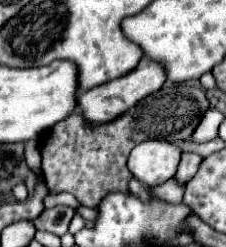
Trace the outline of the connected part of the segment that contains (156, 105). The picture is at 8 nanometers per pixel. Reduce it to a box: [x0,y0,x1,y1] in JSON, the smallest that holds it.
[40,82,210,208]

